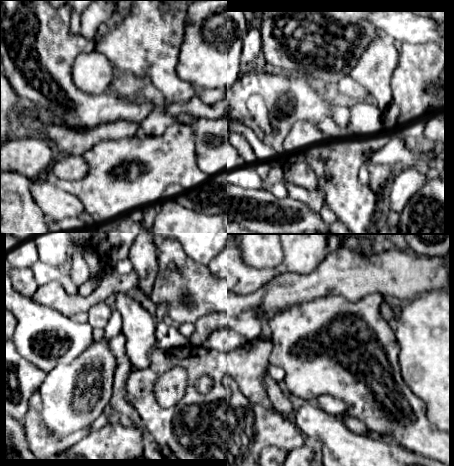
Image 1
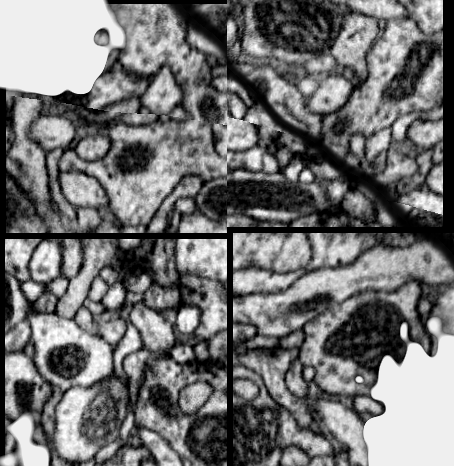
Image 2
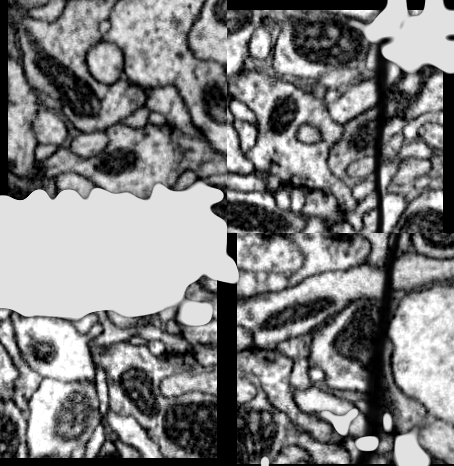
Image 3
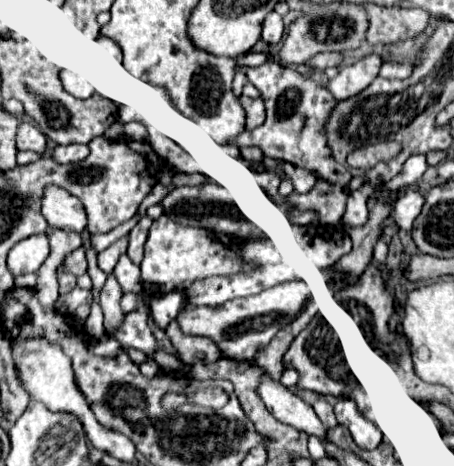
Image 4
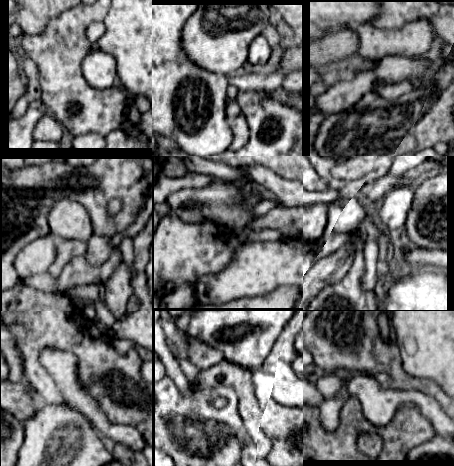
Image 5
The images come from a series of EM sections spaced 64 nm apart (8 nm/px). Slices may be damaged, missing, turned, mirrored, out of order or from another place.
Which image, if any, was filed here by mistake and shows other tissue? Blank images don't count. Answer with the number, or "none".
none

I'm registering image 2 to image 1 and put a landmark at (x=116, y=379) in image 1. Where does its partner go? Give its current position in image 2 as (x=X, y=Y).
(x=134, y=395)

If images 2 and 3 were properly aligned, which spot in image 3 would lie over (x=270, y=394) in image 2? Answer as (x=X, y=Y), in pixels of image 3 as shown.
(x=270, y=396)

